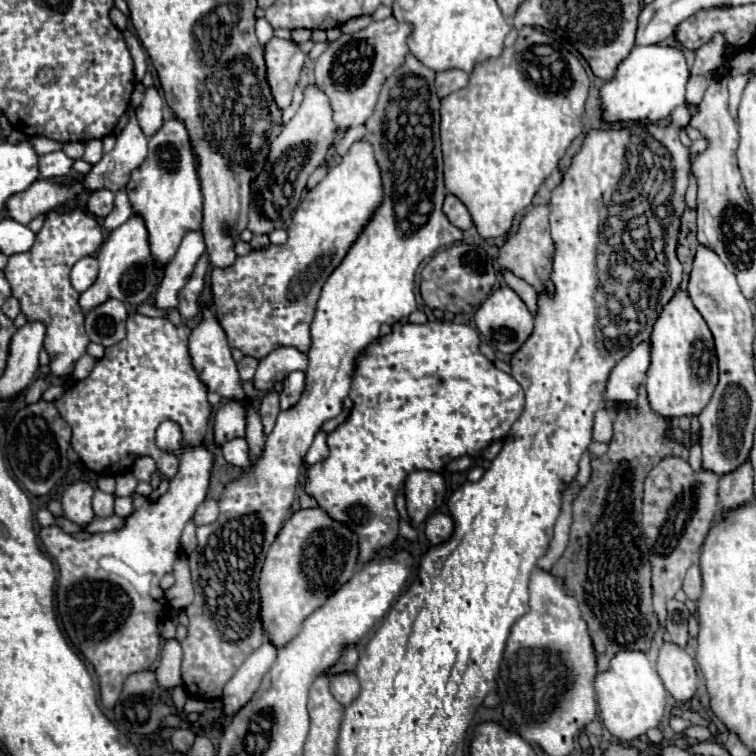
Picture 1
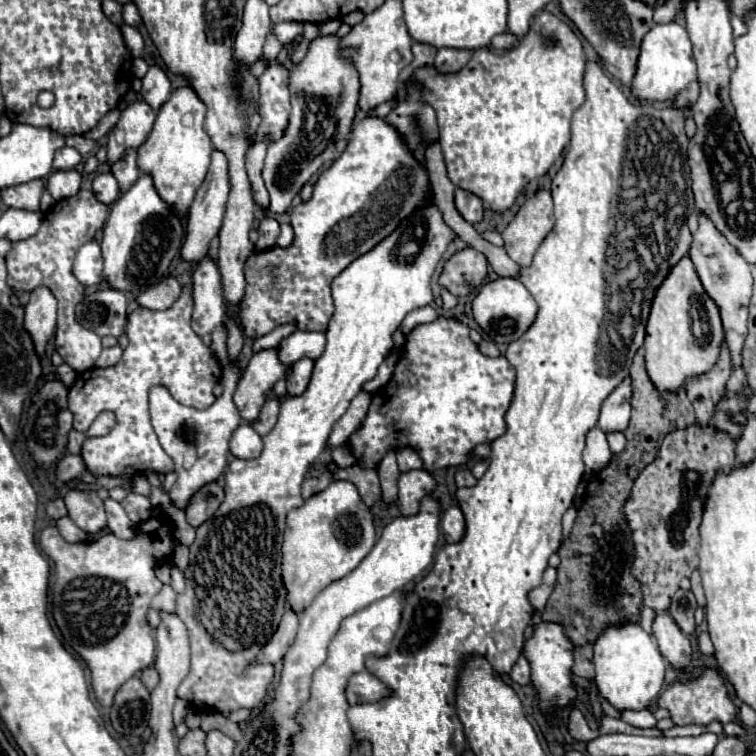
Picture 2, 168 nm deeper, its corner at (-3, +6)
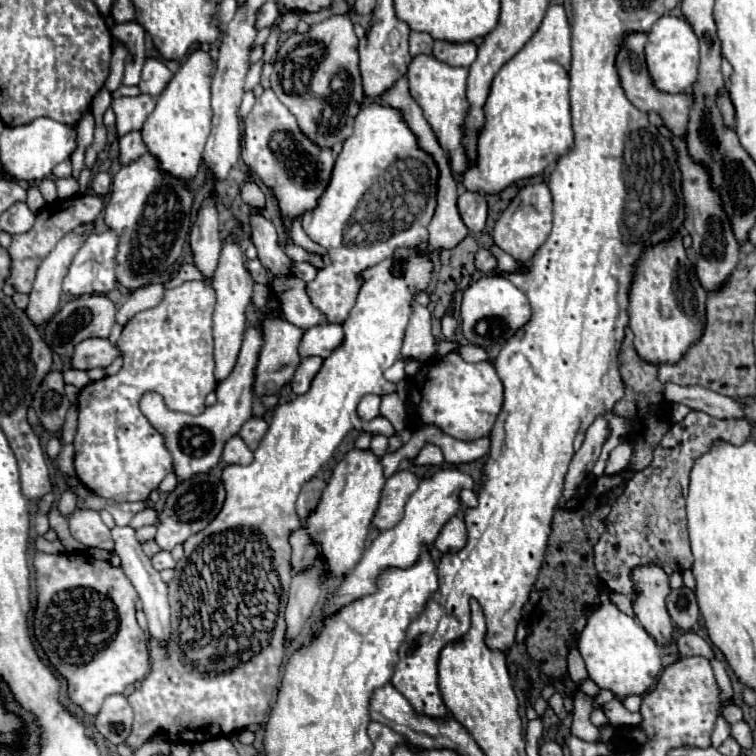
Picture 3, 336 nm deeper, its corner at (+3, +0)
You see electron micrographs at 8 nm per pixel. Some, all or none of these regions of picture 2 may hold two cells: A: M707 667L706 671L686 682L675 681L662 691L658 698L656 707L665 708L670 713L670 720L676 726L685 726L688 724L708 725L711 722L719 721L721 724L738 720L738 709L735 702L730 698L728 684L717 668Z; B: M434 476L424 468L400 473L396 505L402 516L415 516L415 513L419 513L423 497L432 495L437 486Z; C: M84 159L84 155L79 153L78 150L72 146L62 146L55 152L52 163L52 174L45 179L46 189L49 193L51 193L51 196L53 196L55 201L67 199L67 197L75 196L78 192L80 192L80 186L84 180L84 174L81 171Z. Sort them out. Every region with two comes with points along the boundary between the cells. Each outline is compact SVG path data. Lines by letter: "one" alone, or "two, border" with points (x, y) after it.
A: one
B: one
C: two, border (80, 169), (57, 169), (53, 171)

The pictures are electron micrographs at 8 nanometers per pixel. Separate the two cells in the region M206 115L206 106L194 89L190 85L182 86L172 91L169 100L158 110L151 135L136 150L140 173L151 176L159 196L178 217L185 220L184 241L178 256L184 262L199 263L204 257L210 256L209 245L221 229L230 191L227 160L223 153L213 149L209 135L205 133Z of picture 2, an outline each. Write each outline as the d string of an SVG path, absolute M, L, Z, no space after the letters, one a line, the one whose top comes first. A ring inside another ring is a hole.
M182 86L172 91L169 100L158 110L151 135L136 150L140 173L151 176L159 196L183 219L211 165L213 146L204 129L206 115L206 106L194 89Z
M214 150L211 154L211 165L208 168L205 181L195 193L195 198L189 207L185 217L184 241L179 253L179 260L184 262L199 263L209 255L209 245L215 236L218 235L223 222L228 194L230 191L227 160L223 153Z

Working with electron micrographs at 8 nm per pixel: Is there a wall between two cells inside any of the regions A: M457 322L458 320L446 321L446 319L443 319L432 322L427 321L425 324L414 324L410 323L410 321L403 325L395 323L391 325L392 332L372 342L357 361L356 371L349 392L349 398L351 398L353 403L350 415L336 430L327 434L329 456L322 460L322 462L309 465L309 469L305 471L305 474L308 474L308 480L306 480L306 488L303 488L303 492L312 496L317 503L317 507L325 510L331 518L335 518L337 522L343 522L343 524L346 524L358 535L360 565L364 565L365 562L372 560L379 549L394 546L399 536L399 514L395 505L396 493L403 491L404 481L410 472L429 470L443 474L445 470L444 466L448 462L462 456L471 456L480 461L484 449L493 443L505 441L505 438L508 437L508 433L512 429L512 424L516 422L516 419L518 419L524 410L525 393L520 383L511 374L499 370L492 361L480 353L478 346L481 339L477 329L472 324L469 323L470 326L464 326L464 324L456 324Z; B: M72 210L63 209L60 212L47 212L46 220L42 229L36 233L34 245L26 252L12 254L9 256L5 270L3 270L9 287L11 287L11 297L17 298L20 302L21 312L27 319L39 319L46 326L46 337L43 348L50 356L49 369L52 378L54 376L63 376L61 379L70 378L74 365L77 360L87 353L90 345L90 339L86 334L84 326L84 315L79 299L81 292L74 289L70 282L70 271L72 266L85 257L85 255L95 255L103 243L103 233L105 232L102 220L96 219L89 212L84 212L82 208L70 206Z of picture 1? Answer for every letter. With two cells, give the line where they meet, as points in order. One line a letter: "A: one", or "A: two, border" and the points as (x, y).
A: one
B: one

